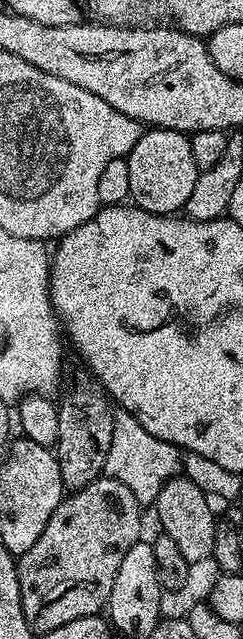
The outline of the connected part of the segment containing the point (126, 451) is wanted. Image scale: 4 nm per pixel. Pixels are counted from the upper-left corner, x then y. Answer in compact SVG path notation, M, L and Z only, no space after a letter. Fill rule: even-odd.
M118 408L114 411L112 428L112 448L108 448L105 477L120 480L124 488L132 491L132 496L143 504L152 504L160 496L164 484L179 477L183 455L170 442L152 436L129 412Z

